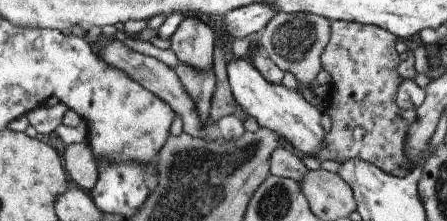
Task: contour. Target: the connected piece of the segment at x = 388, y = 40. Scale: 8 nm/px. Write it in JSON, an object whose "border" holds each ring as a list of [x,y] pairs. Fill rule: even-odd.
{"border":[[[329,21],[331,25],[331,37],[329,43],[323,49],[321,55],[321,67],[323,71],[327,71],[331,75],[331,95],[325,97],[325,115],[331,117],[331,129],[325,133],[325,141],[323,141],[323,149],[319,149],[317,159],[319,161],[349,161],[349,159],[361,159],[365,163],[371,163],[375,167],[379,167],[381,171],[395,175],[399,179],[407,177],[411,171],[411,161],[405,155],[405,139],[409,133],[409,123],[401,117],[401,109],[395,103],[395,95],[399,85],[403,83],[403,79],[397,75],[397,65],[399,61],[399,53],[395,51],[395,43],[399,41],[393,33],[385,31],[383,27],[375,27],[375,25],[361,25],[361,23],[349,23],[349,21]],[[355,127],[361,127],[365,131],[363,139],[353,141],[351,133]]]}

